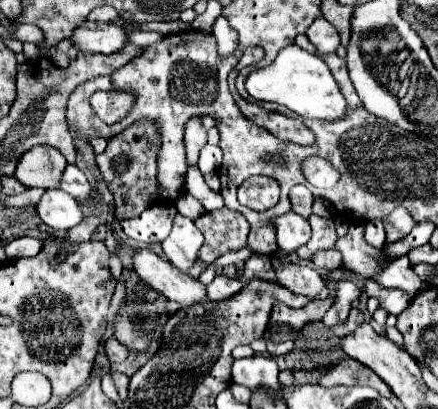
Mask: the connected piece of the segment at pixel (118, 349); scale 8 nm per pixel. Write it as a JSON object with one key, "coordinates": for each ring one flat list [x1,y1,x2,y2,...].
{"coordinates":[[113,336,105,342,105,352,107,352,107,356,109,356,111,362,123,362,127,358,125,346,117,338,113,338]]}

